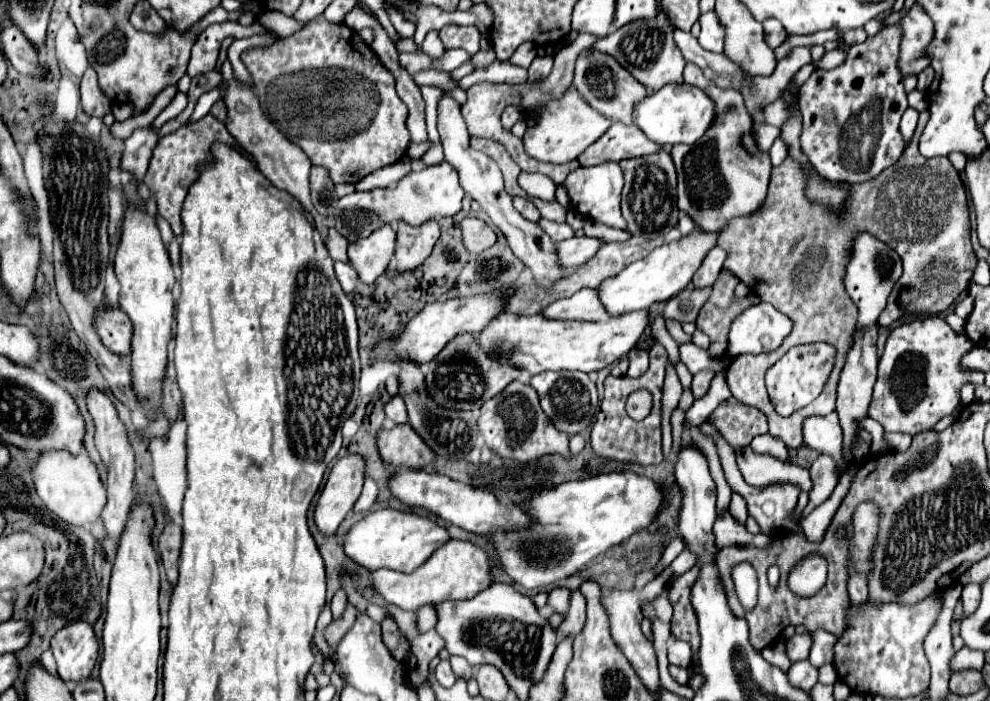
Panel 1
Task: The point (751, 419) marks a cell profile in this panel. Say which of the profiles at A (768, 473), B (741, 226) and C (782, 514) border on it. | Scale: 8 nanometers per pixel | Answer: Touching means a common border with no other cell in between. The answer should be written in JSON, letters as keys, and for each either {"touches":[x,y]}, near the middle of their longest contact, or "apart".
{"A":{"touches":[741,446]},"B":{"touches":[755,407]},"C":{"touches":[722,437]}}

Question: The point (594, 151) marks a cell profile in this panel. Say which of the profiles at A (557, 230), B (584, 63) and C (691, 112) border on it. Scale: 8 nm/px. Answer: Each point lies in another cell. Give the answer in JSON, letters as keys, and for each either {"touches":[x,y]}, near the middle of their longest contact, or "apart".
{"A":"apart","B":{"touches":[623,122]},"C":{"touches":[648,136]}}

